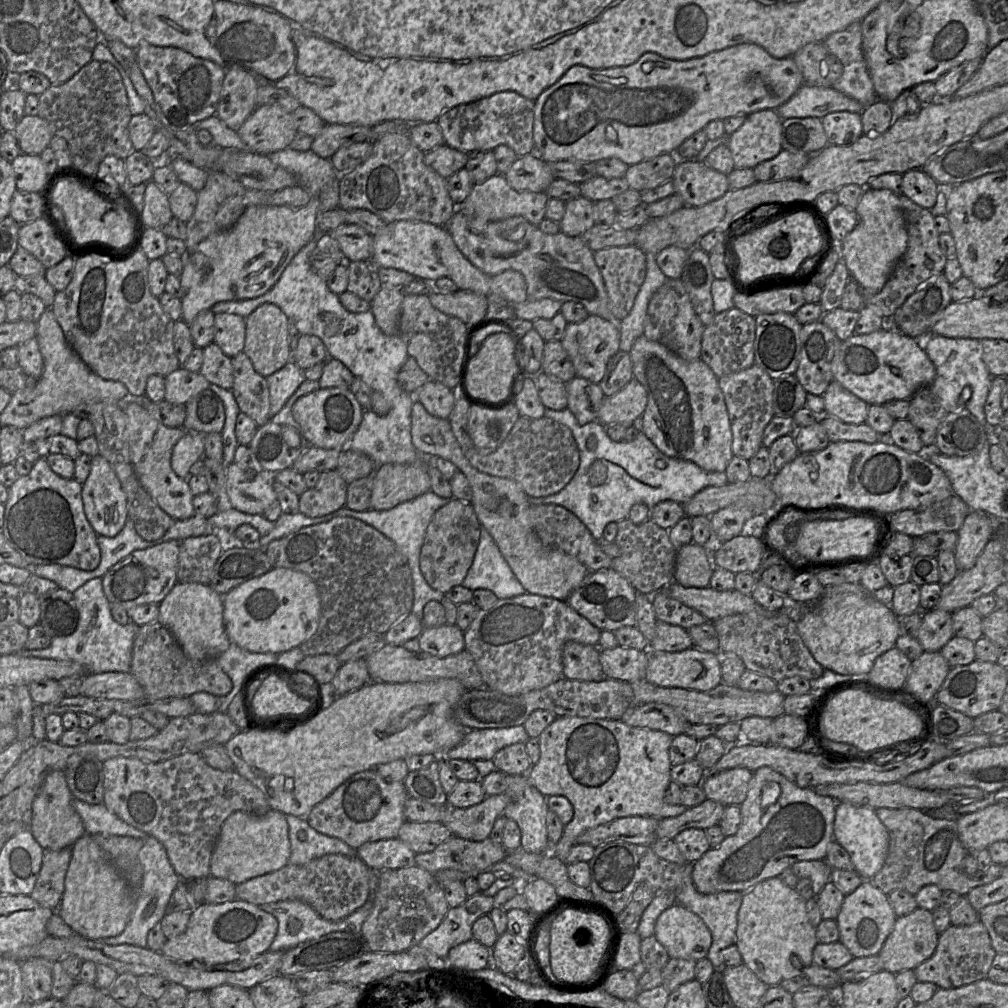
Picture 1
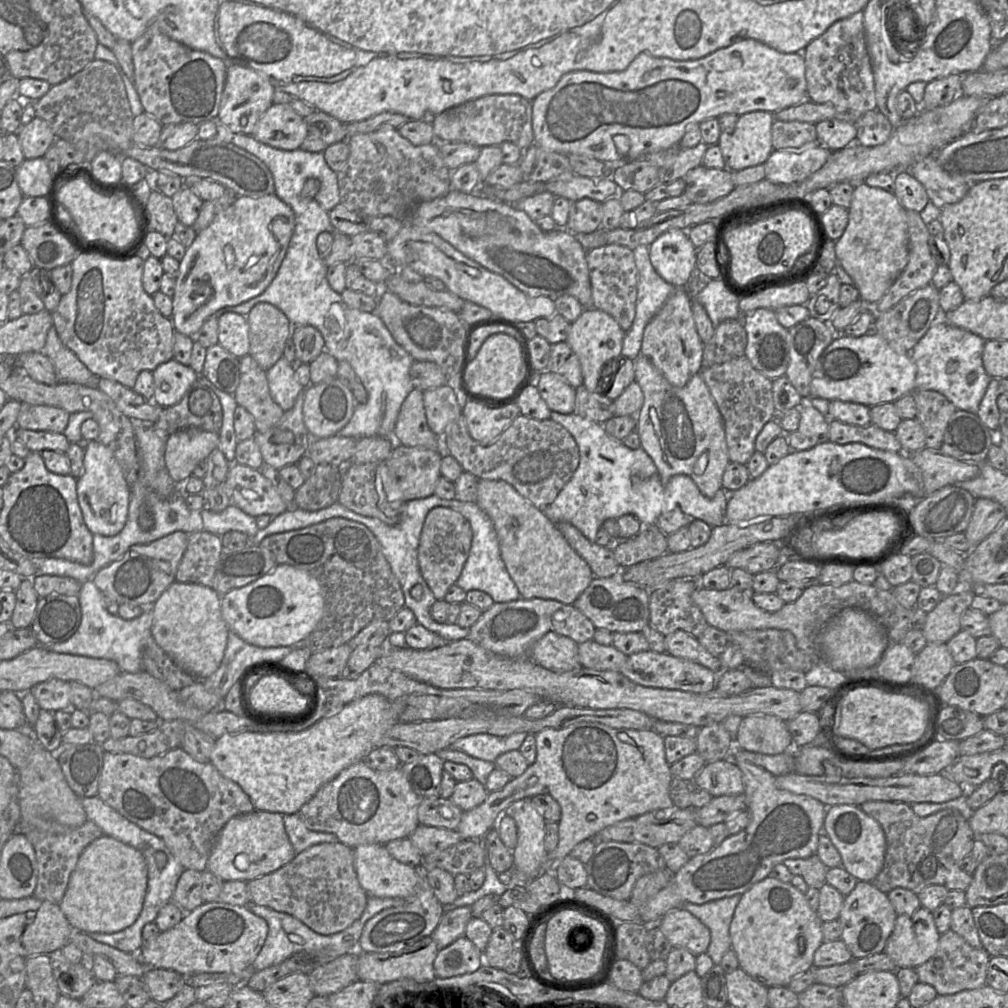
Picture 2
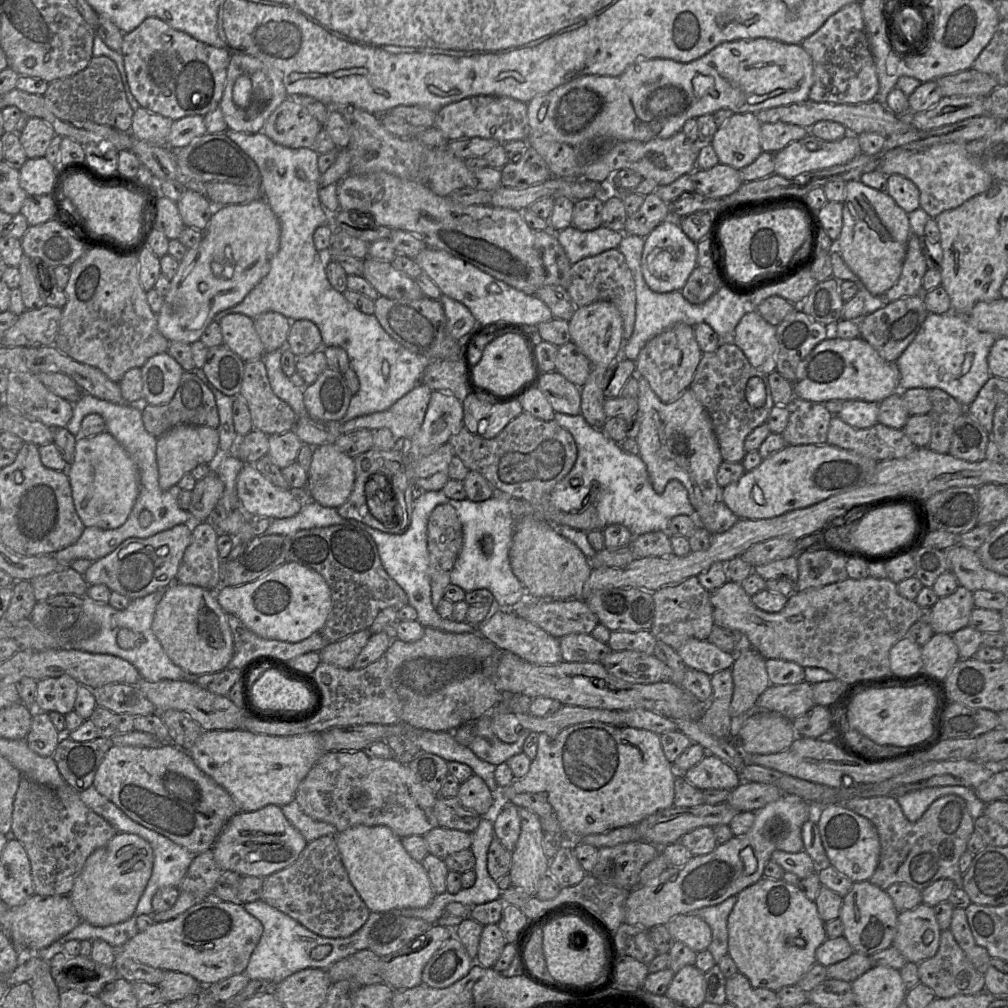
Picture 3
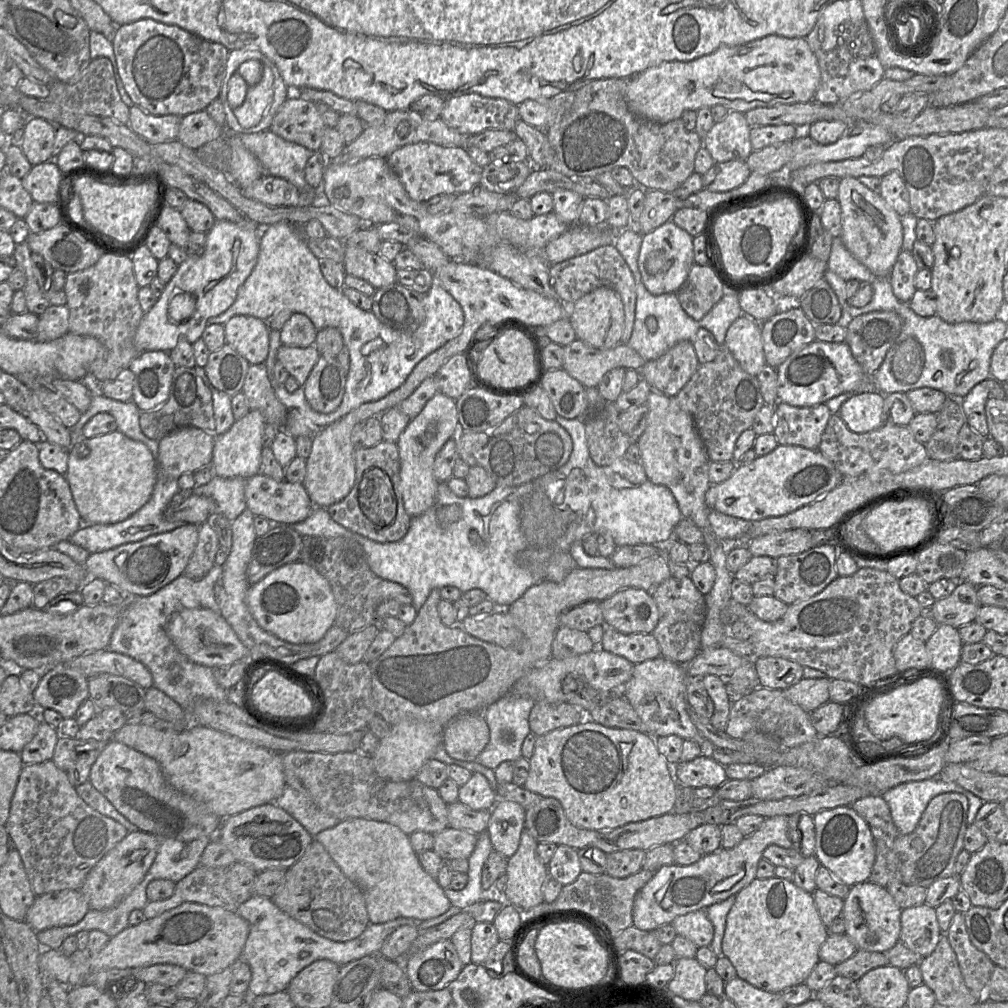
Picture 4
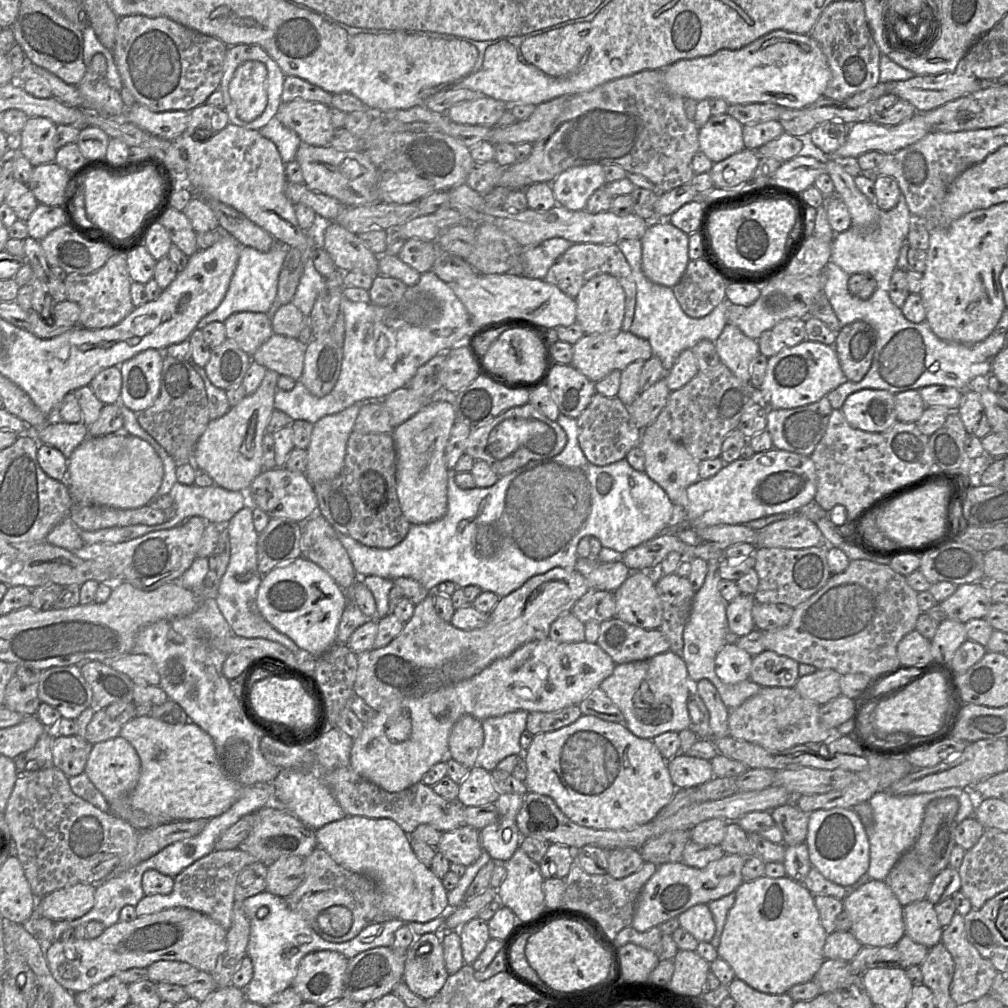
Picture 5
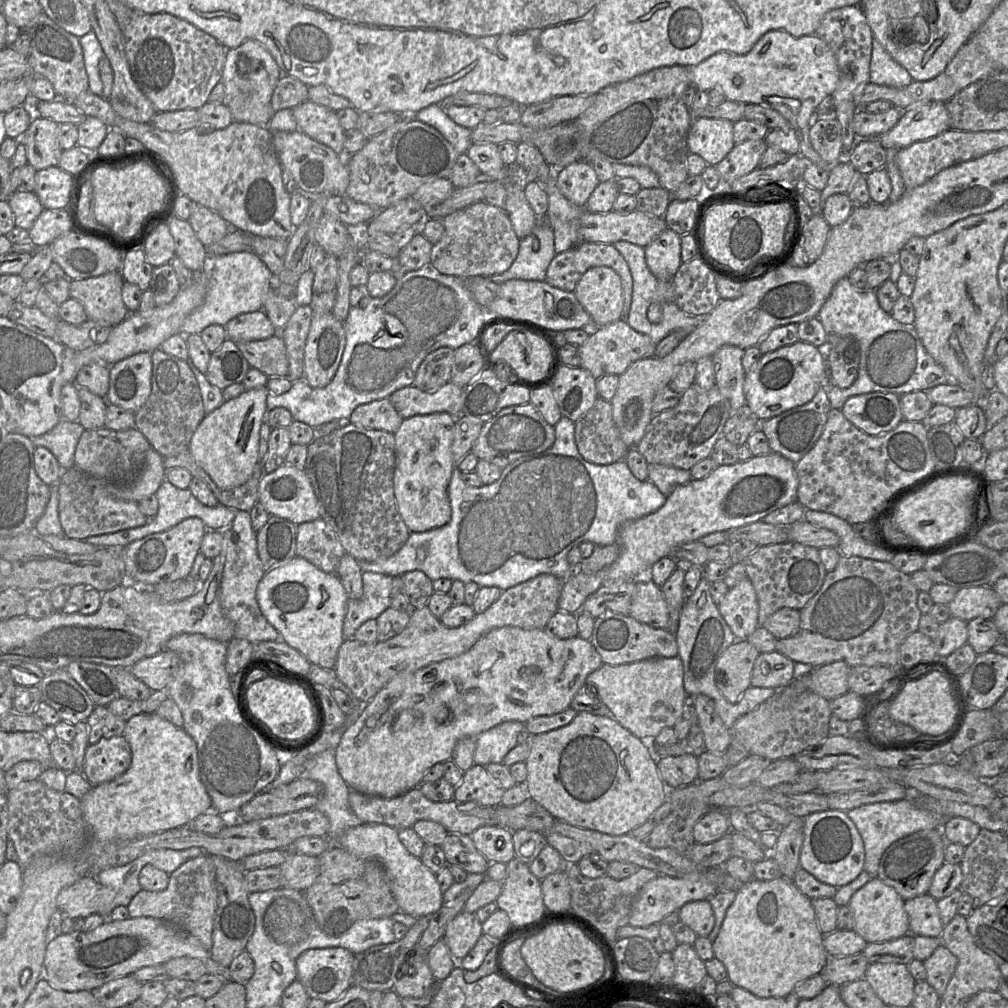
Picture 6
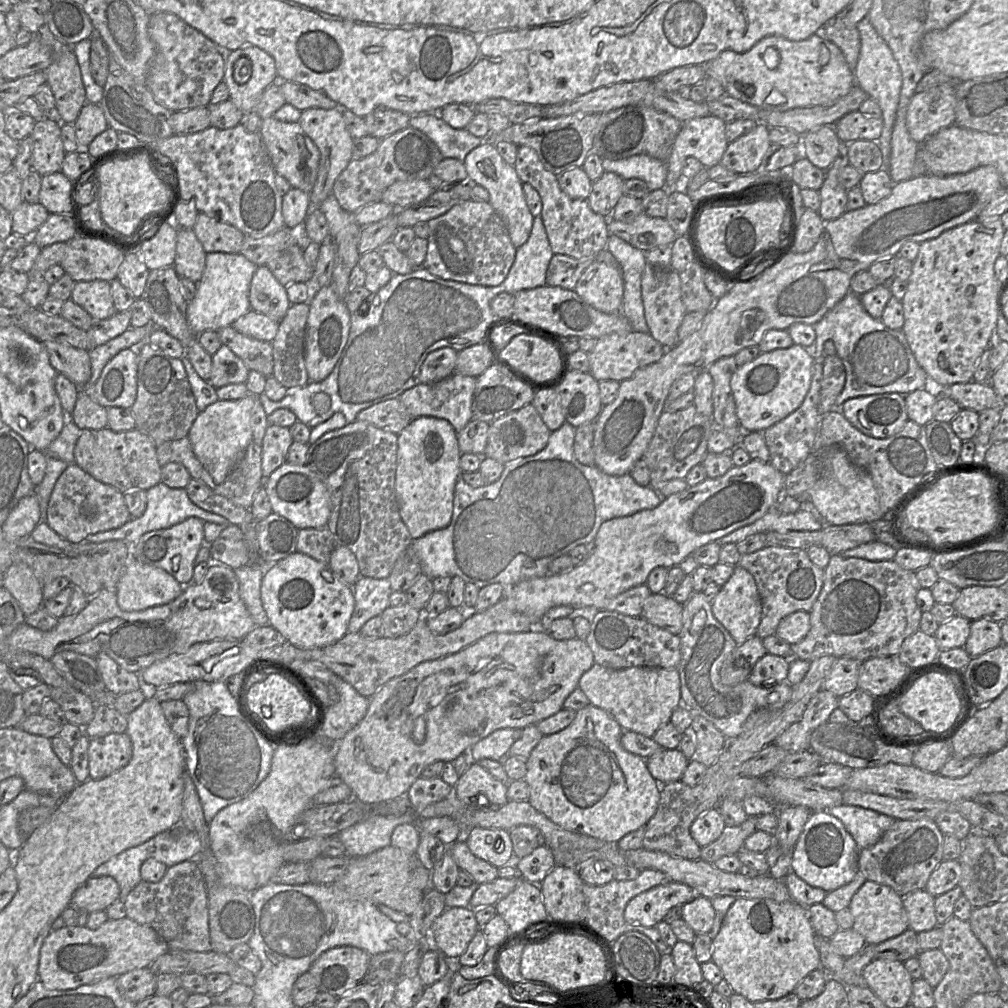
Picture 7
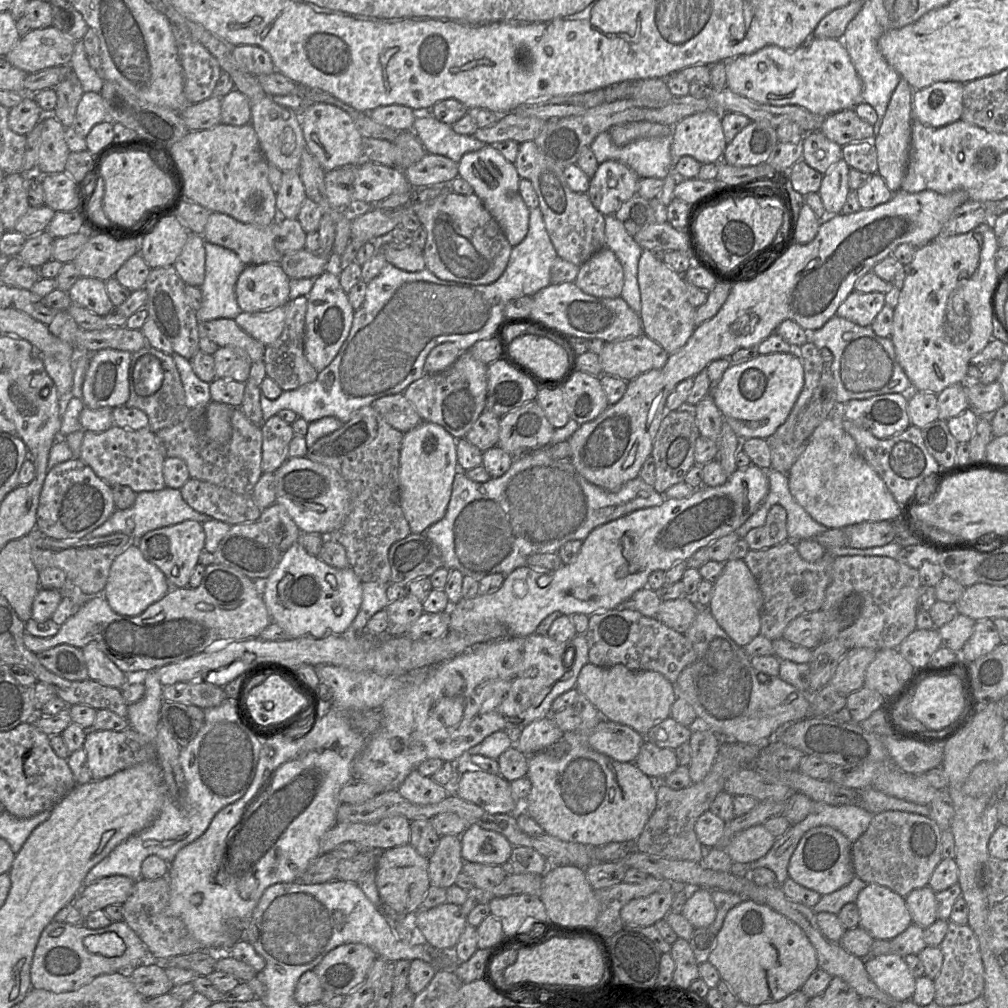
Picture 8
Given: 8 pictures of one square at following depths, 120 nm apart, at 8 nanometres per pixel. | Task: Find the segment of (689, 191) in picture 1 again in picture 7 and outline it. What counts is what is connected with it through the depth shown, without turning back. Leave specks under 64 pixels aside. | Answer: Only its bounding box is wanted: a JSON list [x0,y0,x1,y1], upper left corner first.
[720,123,771,174]

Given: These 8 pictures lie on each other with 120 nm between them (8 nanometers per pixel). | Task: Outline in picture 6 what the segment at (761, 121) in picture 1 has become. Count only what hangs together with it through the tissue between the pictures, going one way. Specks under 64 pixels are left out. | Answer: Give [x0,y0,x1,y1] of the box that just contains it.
[687,118,735,165]

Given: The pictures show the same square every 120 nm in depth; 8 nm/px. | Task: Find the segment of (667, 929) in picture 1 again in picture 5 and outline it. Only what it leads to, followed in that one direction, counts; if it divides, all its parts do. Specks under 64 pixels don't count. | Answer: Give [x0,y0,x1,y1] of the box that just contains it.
[678,904,715,942]

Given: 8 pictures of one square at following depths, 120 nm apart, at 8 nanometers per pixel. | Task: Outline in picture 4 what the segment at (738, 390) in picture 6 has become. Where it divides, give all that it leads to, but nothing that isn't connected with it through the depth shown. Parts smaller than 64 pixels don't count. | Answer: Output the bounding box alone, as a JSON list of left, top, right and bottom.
[723,314,766,376]

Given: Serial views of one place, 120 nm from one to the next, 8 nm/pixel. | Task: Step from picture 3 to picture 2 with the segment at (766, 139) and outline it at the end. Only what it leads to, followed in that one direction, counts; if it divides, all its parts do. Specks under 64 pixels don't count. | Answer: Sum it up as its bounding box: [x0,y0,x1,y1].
[771,119,818,149]

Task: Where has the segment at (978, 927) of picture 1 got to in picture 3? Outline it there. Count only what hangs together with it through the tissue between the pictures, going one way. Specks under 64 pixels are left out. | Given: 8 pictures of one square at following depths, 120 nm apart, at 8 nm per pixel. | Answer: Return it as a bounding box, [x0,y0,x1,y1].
[918,929,985,999]

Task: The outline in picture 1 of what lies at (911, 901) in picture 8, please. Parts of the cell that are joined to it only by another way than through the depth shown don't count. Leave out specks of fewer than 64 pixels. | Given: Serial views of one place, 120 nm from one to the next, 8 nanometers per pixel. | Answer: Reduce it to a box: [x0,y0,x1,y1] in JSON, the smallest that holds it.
[877,907,939,974]

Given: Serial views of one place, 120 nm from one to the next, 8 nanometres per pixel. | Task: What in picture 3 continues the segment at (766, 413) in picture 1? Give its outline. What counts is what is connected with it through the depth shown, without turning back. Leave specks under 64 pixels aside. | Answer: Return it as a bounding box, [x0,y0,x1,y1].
[689,342,774,462]

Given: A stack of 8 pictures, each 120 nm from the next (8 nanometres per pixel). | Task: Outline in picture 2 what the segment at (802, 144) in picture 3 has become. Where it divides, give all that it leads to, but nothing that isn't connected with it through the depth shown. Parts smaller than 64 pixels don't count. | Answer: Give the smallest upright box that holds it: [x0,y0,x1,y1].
[764,142,831,184]

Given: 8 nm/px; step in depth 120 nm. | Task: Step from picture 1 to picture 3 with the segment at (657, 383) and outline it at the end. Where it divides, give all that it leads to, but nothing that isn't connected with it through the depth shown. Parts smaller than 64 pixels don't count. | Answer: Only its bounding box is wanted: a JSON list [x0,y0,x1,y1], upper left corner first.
[635,376,723,527]

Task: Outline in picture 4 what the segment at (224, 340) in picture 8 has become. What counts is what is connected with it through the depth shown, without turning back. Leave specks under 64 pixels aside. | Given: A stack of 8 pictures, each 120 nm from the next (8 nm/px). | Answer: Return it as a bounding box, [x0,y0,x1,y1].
[277,345,320,386]

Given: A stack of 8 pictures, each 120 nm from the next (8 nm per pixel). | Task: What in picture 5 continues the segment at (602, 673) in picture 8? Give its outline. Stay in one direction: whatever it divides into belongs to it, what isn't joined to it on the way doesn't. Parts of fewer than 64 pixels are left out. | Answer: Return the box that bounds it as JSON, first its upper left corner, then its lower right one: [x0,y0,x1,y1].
[599,651,691,740]

